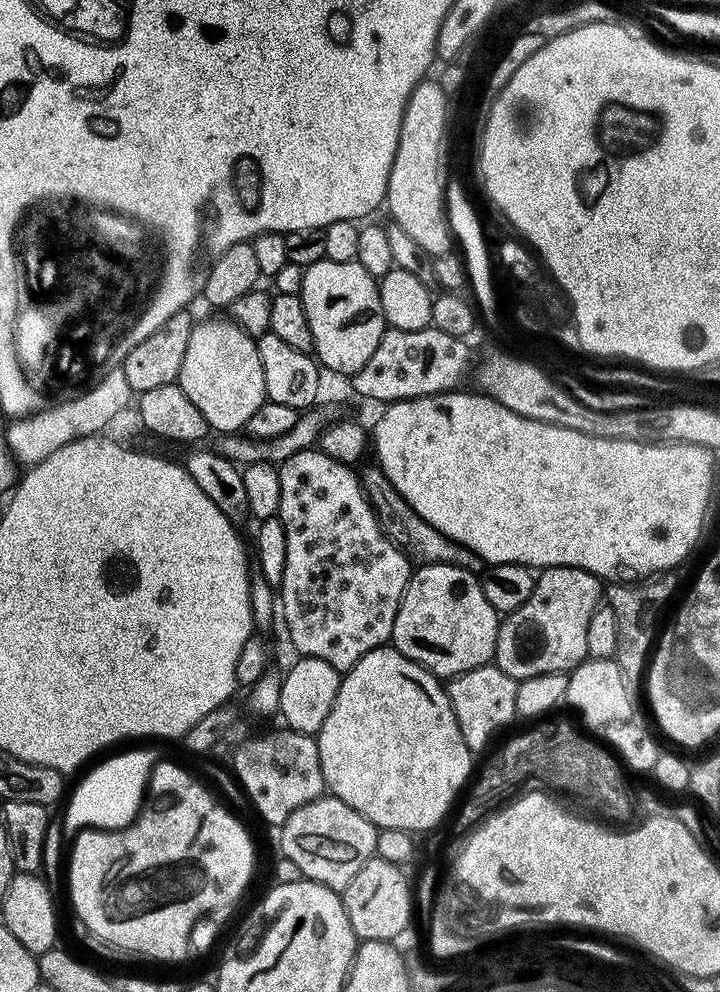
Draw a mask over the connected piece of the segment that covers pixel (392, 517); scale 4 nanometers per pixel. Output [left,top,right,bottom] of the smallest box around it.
[360,471,486,574]

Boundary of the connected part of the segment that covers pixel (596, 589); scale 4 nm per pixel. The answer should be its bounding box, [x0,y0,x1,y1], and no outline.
[494,568,602,682]

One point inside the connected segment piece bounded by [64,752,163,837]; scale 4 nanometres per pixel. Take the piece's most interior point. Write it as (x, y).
(127, 778)

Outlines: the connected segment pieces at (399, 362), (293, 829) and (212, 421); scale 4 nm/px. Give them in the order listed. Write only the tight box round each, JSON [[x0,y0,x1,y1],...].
[[351,326,474,402],[279,794,378,890],[178,318,266,434]]

